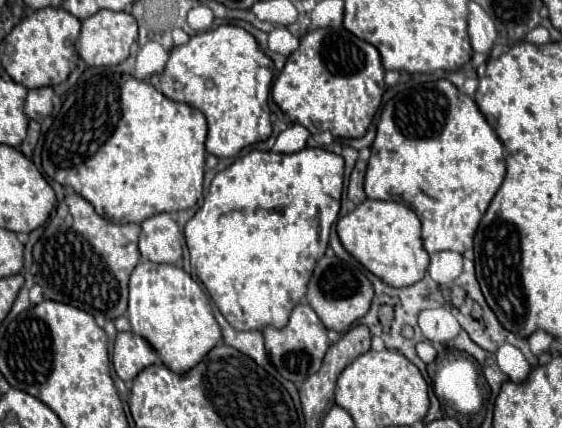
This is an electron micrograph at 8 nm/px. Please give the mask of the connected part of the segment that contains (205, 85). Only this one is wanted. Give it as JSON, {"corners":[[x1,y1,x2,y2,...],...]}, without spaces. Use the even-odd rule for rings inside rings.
{"corners":[[220,25,218,29,198,33,190,37,186,45,174,47,170,51,170,59,160,77,160,91,174,101,188,103,204,113,208,121,208,139,206,151,216,157,234,157,240,149,266,141,272,135,270,109,268,109,268,93,274,79,274,63,268,55,264,55,256,43,256,39,236,25]]}

